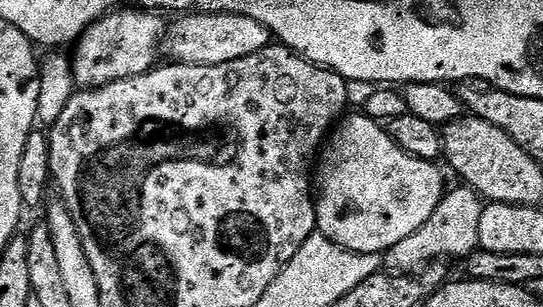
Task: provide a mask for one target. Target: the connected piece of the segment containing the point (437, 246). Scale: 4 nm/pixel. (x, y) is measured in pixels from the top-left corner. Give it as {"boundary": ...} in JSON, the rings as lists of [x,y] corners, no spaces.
{"boundary":[[[450,187],[435,208],[435,214],[431,214],[431,218],[427,218],[427,222],[423,222],[415,234],[403,238],[403,242],[391,246],[391,250],[384,253],[383,264],[388,271],[394,274],[417,274],[438,262],[464,261],[465,257],[480,249],[479,218],[483,218],[485,204],[474,188],[460,187]]]}

